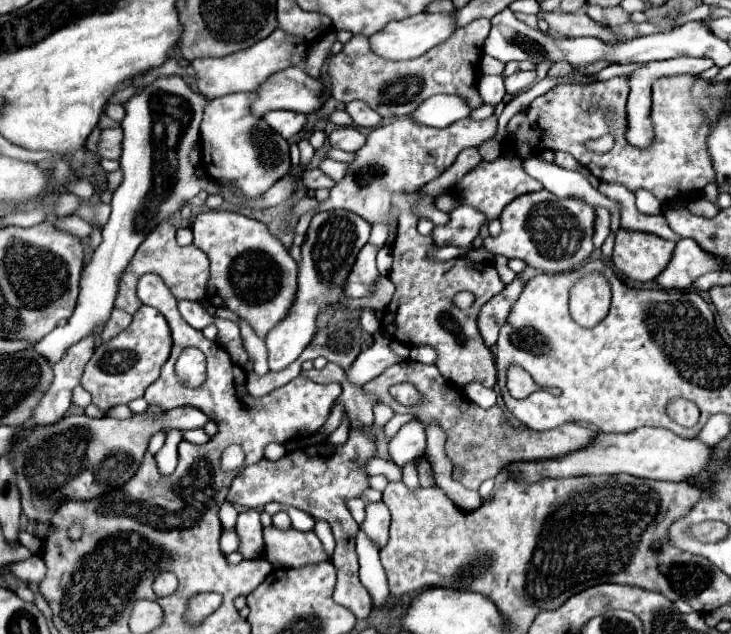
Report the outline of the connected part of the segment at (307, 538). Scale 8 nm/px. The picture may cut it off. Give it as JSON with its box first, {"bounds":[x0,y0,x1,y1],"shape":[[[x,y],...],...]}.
{"bounds":[264,526,320,568],"shape":[[[274,526],[264,528],[264,552],[270,564],[282,568],[300,568],[304,566],[304,548],[318,548],[320,542],[314,532],[278,530]]]}

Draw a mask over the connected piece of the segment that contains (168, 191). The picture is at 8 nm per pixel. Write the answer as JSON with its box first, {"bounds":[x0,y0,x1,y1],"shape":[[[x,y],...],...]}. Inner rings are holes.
{"bounds":[34,76,220,366],"shape":[[[180,76],[156,78],[150,86],[140,88],[140,94],[134,94],[124,104],[126,116],[122,120],[124,142],[120,156],[124,178],[112,194],[112,214],[102,228],[104,240],[82,272],[80,296],[70,322],[64,328],[54,328],[34,346],[38,354],[44,354],[44,358],[52,362],[52,366],[62,358],[68,346],[76,344],[84,336],[96,332],[98,326],[102,328],[108,322],[114,308],[118,278],[154,226],[170,220],[200,190],[218,194],[220,186],[214,180],[198,178],[194,174],[194,166],[190,164],[190,152],[198,144],[198,126],[206,104],[208,100],[202,94],[192,92]],[[170,120],[178,124],[178,136],[174,136],[174,140],[166,140],[166,132],[170,132]]]}

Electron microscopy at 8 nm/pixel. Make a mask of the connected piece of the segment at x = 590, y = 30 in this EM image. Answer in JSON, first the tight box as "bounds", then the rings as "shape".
{"bounds":[544,12,618,42],"shape":[[[546,12],[544,20],[550,24],[550,30],[560,30],[554,32],[556,36],[594,36],[604,42],[616,42],[618,38],[604,26],[598,26],[594,20],[588,18],[586,12],[576,12],[576,14],[562,14],[562,12]]]}

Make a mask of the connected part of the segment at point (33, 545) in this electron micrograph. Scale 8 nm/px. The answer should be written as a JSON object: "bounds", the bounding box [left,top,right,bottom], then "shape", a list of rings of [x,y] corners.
{"bounds":[20,532,42,554],"shape":[[[20,532],[20,544],[26,546],[32,554],[38,554],[40,552],[40,546],[42,546],[40,538],[36,538],[34,534],[28,534],[28,532]]]}

